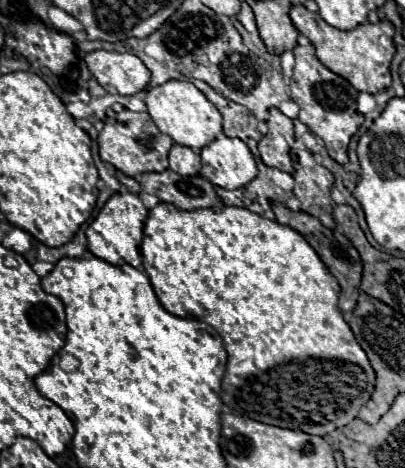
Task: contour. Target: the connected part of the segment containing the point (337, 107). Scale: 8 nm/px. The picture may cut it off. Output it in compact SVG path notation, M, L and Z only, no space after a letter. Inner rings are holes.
M296 45L292 53L296 57L296 65L294 65L292 81L290 81L290 97L300 107L298 119L310 129L310 133L314 133L326 143L326 151L336 163L346 165L348 163L346 149L348 149L350 137L364 123L364 115L356 107L358 91L344 77L326 69L318 61L312 45L306 45L306 47Z

